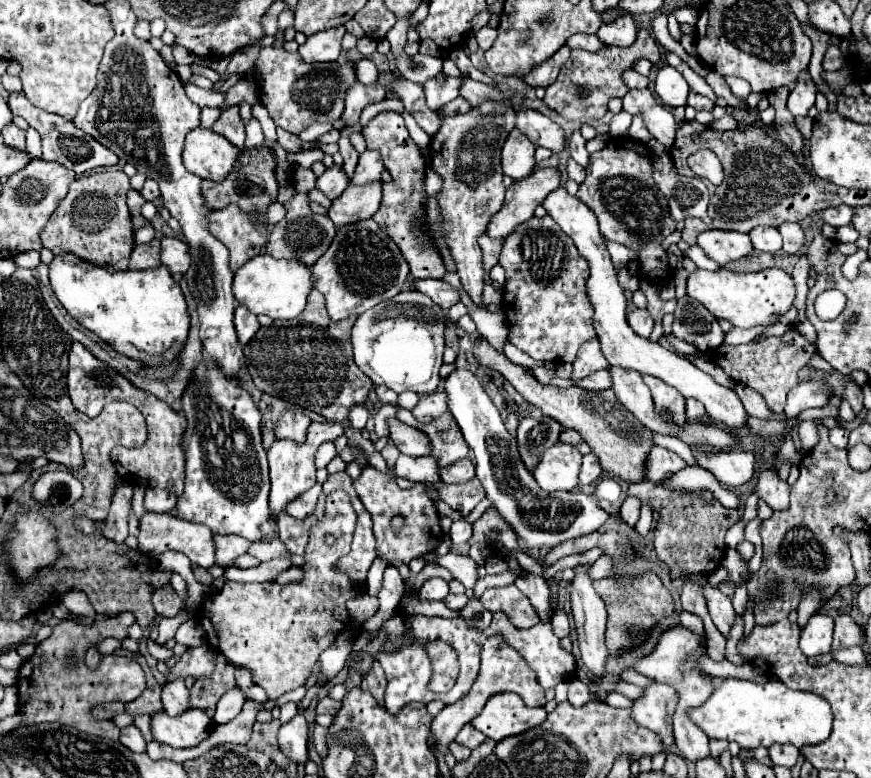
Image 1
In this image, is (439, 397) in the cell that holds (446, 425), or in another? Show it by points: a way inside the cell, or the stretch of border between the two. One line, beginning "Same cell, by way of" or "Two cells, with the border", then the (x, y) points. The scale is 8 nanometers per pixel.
Two cells, with the border (411, 410), (414, 417), (417, 417), (418, 421), (422, 423), (429, 423), (449, 412)

